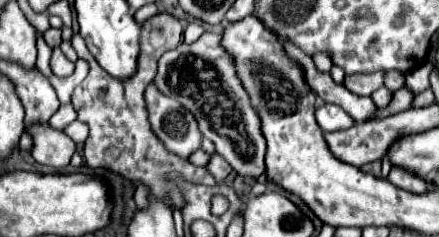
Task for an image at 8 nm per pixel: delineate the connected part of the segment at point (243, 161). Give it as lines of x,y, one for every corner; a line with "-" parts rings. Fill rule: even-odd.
206,31
192,45
180,43
176,49
164,53
158,61
154,83
162,93
178,99
194,113
202,135
216,145
216,153
224,157
238,175
258,179
266,171
266,141
262,139
258,113
250,107
250,99
234,75
234,65
220,47
218,33

